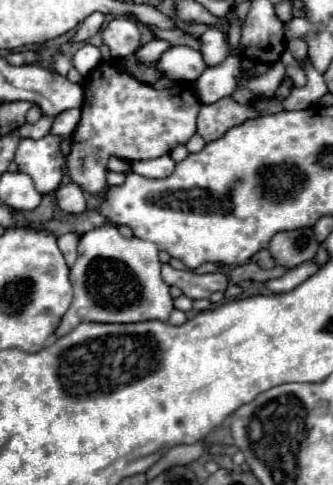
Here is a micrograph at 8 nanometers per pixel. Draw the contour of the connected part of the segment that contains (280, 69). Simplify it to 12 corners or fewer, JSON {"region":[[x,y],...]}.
{"region":[[282,61],[256,79],[250,79],[246,87],[254,95],[272,97],[286,73]]}

